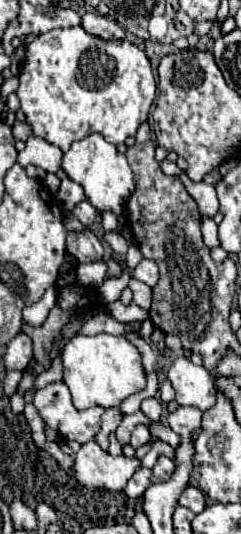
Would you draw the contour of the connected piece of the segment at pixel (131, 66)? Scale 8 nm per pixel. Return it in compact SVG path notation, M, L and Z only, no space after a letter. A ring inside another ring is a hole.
M81 26L65 30L49 30L31 44L27 44L27 58L21 68L17 96L25 122L31 126L33 136L59 146L63 152L69 146L93 132L99 132L107 142L121 144L129 136L135 136L139 124L147 120L149 108L153 104L157 86L151 70L151 62L141 48L129 40L103 40L87 34Z

